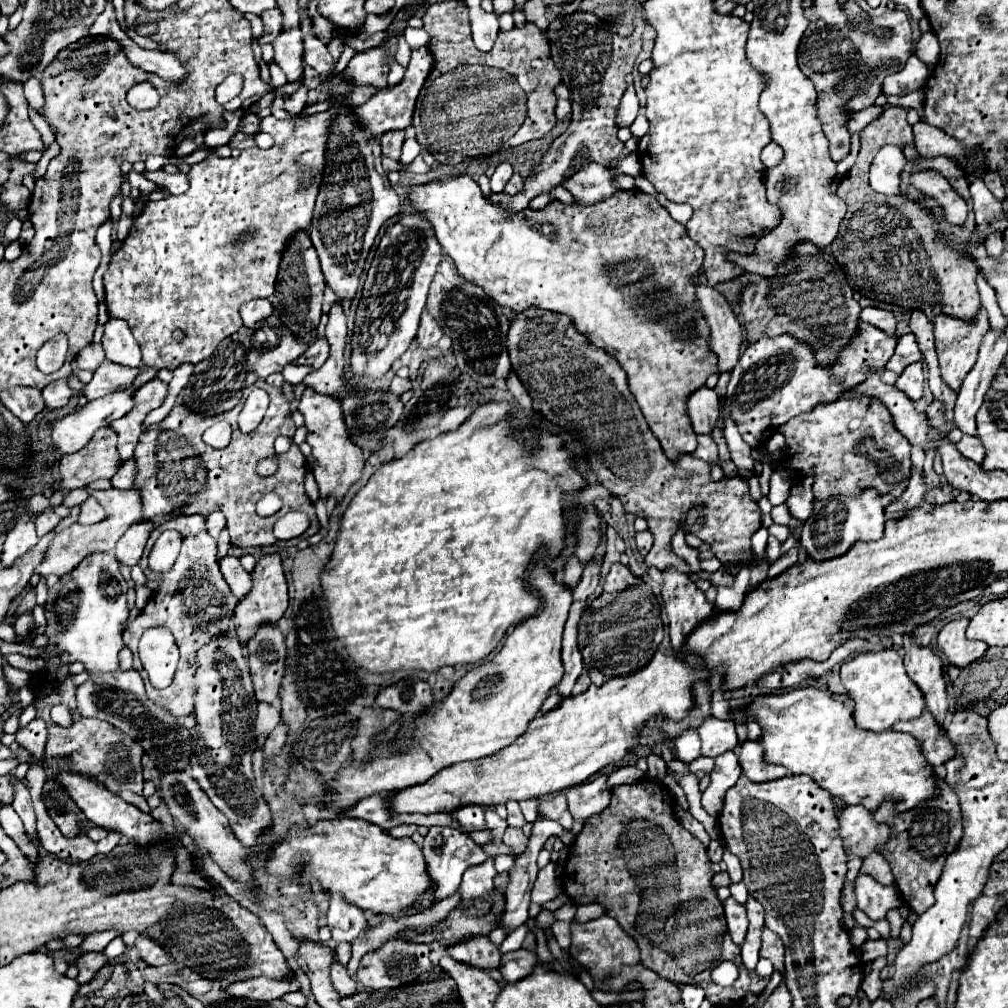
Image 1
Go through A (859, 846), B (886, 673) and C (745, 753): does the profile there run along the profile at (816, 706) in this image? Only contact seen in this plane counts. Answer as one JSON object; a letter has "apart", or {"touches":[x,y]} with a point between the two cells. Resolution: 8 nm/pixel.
{"A":{"touches":[862,805]},"B":{"touches":[857,723]},"C":{"touches":[769,761]}}

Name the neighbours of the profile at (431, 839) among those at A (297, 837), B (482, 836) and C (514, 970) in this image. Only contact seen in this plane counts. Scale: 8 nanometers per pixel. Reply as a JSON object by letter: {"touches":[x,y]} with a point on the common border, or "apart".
{"A":{"touches":[429,874]},"B":{"touches":[473,839]},"C":"apart"}

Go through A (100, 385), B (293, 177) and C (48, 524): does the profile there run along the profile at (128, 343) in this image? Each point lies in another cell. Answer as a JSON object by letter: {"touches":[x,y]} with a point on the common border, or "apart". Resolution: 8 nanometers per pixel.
{"A":{"touches":[122,364]},"B":{"touches":[132,335]},"C":"apart"}

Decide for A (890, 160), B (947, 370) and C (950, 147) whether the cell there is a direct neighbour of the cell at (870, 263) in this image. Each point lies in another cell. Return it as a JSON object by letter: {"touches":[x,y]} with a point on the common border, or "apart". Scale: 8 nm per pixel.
{"A":{"touches":[869,169]},"B":{"touches":[958,318]},"C":{"touches":[913,134]}}

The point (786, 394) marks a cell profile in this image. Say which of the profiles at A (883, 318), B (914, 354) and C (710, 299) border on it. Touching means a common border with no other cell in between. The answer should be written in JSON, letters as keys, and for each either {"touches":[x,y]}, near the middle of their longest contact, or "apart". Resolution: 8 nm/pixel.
{"A":{"touches":[878,329]},"B":{"touches":[893,353]},"C":{"touches":[736,364]}}

